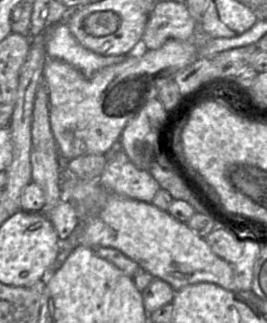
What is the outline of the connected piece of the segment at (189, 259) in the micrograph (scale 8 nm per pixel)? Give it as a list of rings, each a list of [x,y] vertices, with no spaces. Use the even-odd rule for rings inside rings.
[[[61,171],[61,189],[63,188],[64,198],[60,201],[69,201],[76,209],[78,225],[63,241],[56,260],[52,264],[54,273],[66,260],[69,254],[78,246],[90,248],[112,247],[127,257],[134,260],[144,270],[148,271],[155,278],[169,283],[178,291],[181,288],[196,283],[208,282],[216,284],[226,290],[237,291],[236,277],[232,266],[210,248],[206,240],[191,230],[186,223],[180,222],[172,217],[168,211],[163,211],[152,203],[134,200],[115,193],[109,193],[100,184],[98,179],[82,180],[72,173]]]

